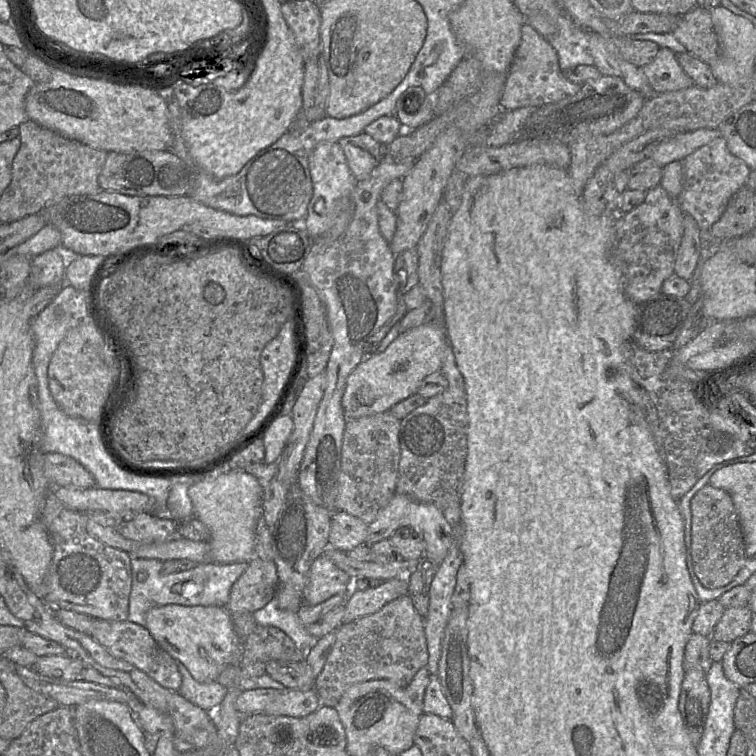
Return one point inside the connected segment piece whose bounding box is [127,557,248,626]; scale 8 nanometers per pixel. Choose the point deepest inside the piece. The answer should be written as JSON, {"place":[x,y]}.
{"place":[149,588]}

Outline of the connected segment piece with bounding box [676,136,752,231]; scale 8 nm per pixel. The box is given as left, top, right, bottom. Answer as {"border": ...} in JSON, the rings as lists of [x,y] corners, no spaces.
{"border":[[[722,136],[698,148],[681,161],[684,172],[683,187],[676,201],[685,213],[693,216],[701,230],[709,231],[721,218],[731,197],[747,184],[752,170],[729,151]]]}

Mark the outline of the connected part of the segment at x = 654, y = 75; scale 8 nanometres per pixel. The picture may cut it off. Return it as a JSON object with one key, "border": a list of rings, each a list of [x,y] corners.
{"border":[[[660,48],[655,58],[641,69],[655,93],[678,91],[694,85],[680,66],[677,54],[669,48]]]}

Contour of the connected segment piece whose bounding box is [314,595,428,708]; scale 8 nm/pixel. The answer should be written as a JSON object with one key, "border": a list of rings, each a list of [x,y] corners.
{"border":[[[404,595],[371,615],[341,624],[336,630],[333,648],[315,679],[314,690],[320,699],[320,706],[336,707],[345,691],[359,682],[386,679],[401,687],[407,686],[428,663],[423,619],[410,597]]]}

